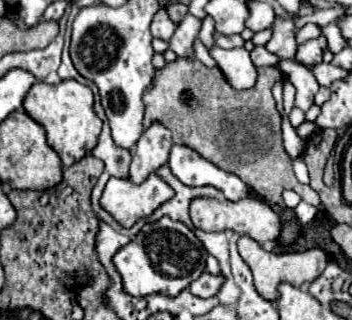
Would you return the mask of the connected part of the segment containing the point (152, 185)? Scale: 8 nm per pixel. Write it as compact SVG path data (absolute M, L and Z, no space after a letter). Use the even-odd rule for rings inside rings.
M151 173L141 185L135 185L131 179L111 177L99 203L119 225L131 227L139 219L149 217L171 197L173 189L157 177L157 173Z

